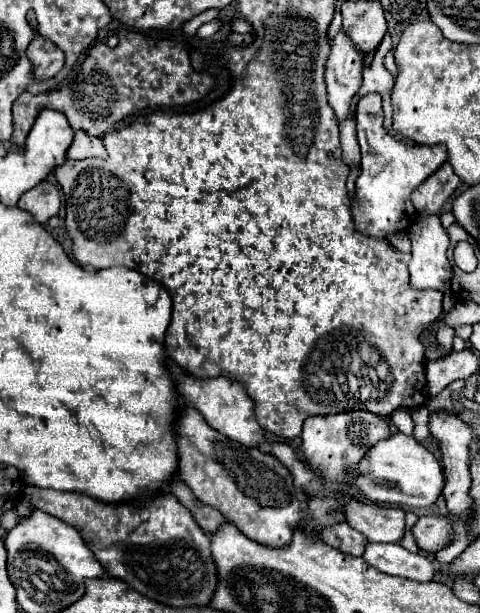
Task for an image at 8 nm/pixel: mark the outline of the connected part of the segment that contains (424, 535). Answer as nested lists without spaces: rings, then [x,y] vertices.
[[[424,515],[414,525],[412,533],[422,551],[436,553],[454,539],[454,523],[446,515]]]

